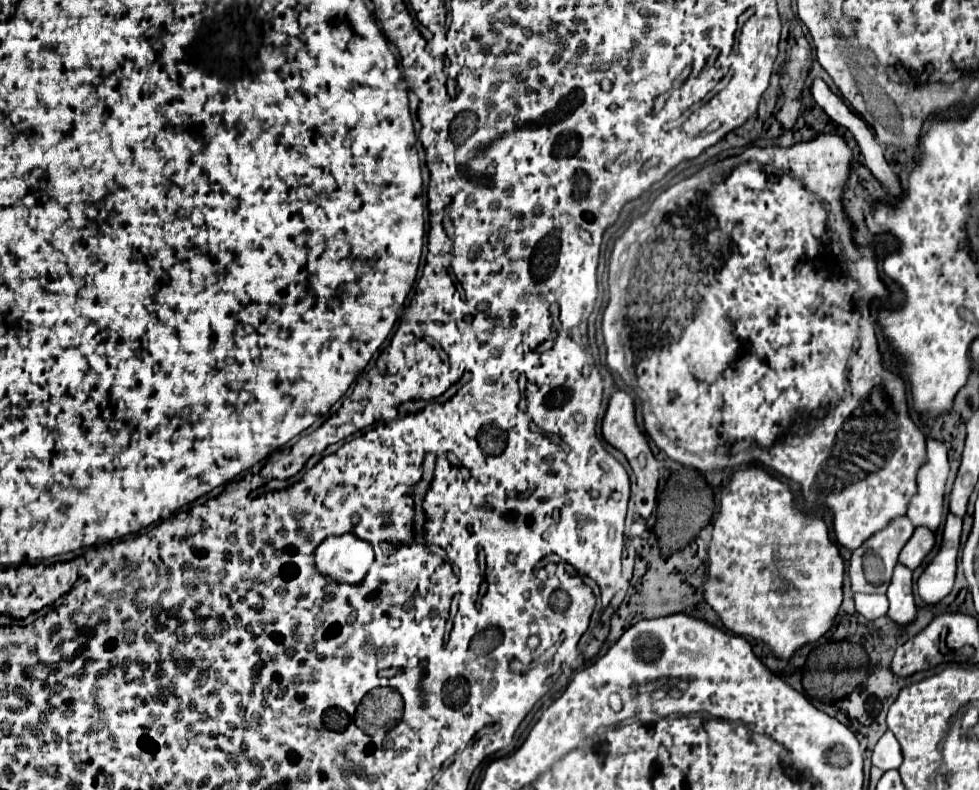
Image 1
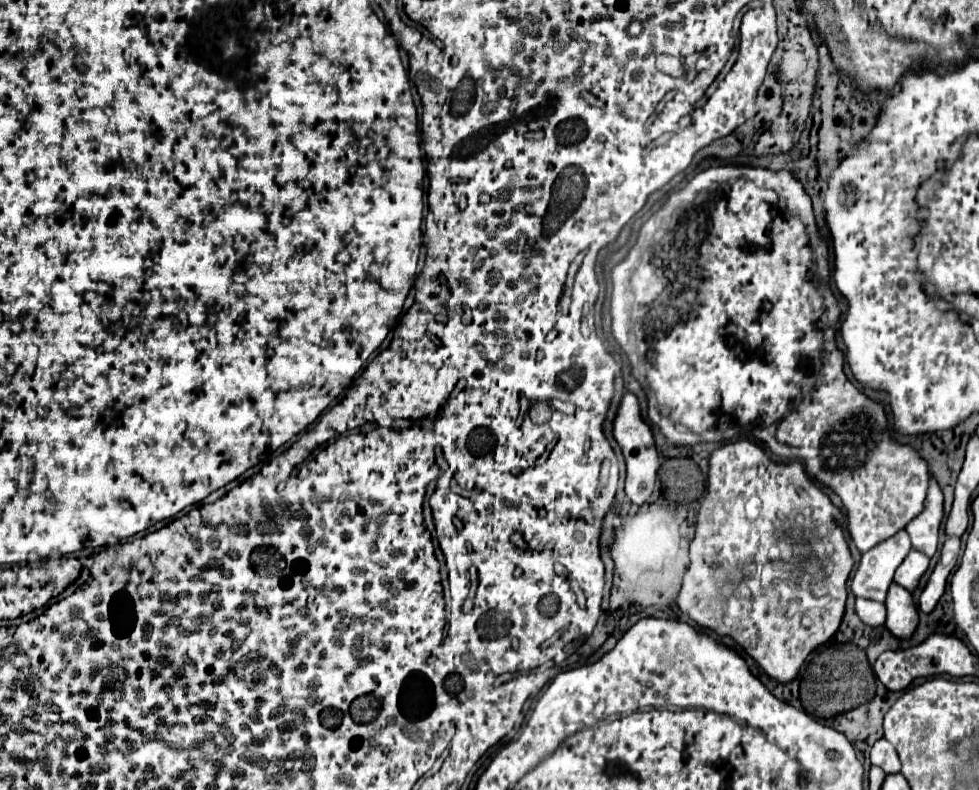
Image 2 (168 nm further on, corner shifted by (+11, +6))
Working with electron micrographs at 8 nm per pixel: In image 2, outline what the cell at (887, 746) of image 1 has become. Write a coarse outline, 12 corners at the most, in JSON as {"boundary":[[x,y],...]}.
{"boundary":[[886,739],[870,751],[872,765],[900,773],[896,749]]}

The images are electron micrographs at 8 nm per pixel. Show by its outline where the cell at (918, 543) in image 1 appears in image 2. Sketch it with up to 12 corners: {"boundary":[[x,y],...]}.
{"boundary":[[910,551],[898,567],[894,581],[914,593],[928,561]]}

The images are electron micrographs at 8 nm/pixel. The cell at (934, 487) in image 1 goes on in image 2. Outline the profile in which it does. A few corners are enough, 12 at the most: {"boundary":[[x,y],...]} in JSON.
{"boundary":[[930,477],[928,509],[908,525],[912,547],[926,557],[938,549],[944,497]]}

